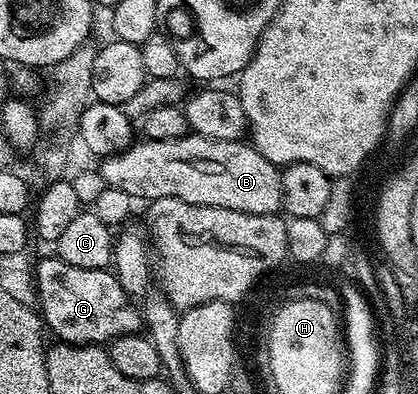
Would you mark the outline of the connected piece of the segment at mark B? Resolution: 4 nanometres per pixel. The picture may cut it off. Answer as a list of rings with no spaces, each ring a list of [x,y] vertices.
[[[187,134],[175,140],[139,139],[122,152],[105,157],[100,171],[109,187],[124,190],[139,201],[149,202],[160,198],[180,198],[196,206],[212,206],[224,210],[236,210],[244,214],[273,216],[283,211],[282,173],[279,165],[273,164],[245,139],[217,140]]]

